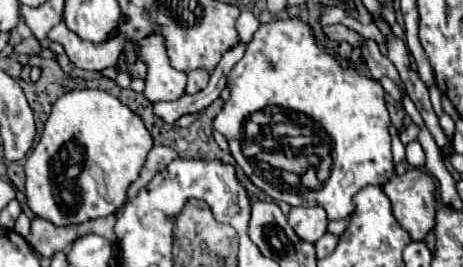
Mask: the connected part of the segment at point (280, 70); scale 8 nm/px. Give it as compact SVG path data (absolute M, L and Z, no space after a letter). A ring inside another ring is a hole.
M286 18L286 20L274 20L268 24L262 24L256 30L254 38L248 42L244 58L230 70L226 78L228 78L228 88L230 88L230 100L214 116L212 126L228 140L230 154L236 160L236 164L242 168L242 172L270 198L278 202L280 200L288 202L290 206L322 206L330 220L340 220L340 218L348 218L350 212L354 210L352 196L358 190L370 184L382 186L384 182L388 182L388 178L394 176L394 162L392 162L392 152L390 152L390 132L388 132L390 114L388 114L386 100L384 100L384 88L380 86L378 80L360 74L356 68L342 66L336 60L336 56L332 56L326 48L320 46L320 42L314 36L312 26L306 20ZM264 106L284 106L284 108L290 108L290 110L296 110L296 112L302 112L314 118L314 130L316 130L314 134L318 136L310 138L308 142L322 142L324 152L332 156L332 174L328 182L324 182L324 186L316 190L316 194L296 194L296 188L292 186L292 182L276 182L276 178L264 178L260 172L256 172L250 166L250 162L242 154L240 138L242 138L244 120L252 112L264 110Z

